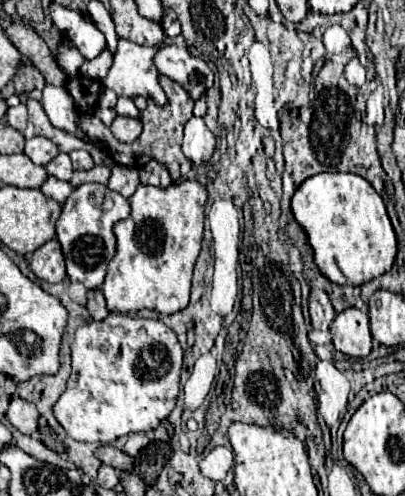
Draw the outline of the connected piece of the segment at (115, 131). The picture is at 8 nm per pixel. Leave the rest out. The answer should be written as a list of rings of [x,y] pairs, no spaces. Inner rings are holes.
[[[118,115],[110,125],[110,131],[120,143],[134,143],[138,139],[138,133],[142,133],[142,123],[138,119]]]

